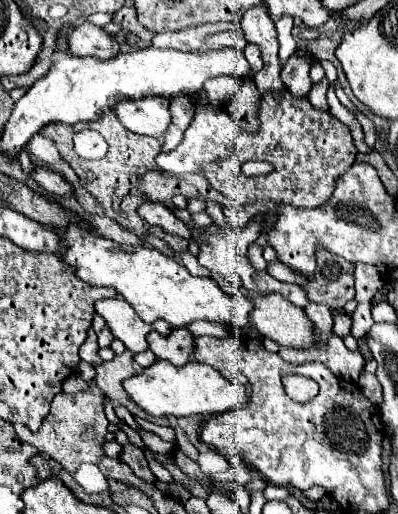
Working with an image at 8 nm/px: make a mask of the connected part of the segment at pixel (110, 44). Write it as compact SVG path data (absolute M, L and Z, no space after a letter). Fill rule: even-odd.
M83 22L69 34L69 52L73 56L93 56L99 60L111 60L119 54L119 42L105 34L99 26Z

